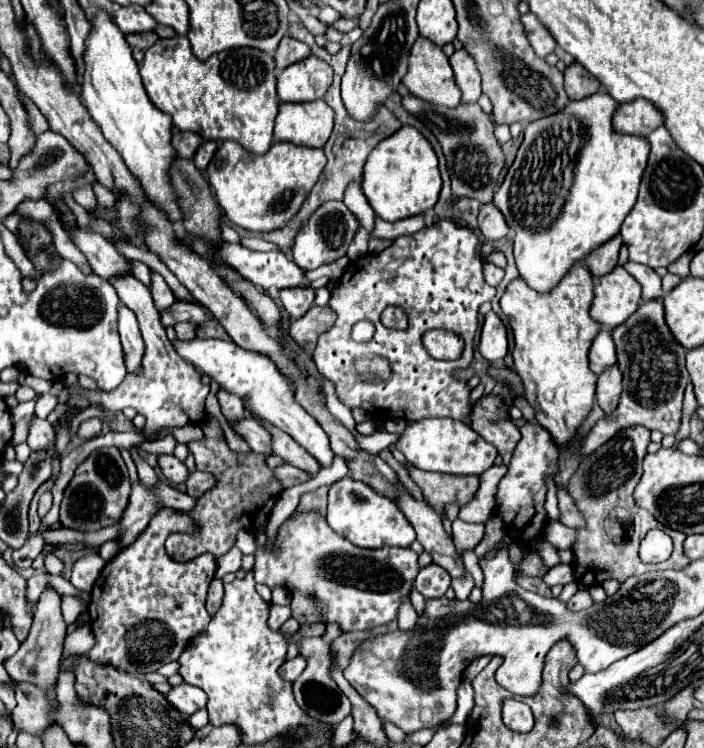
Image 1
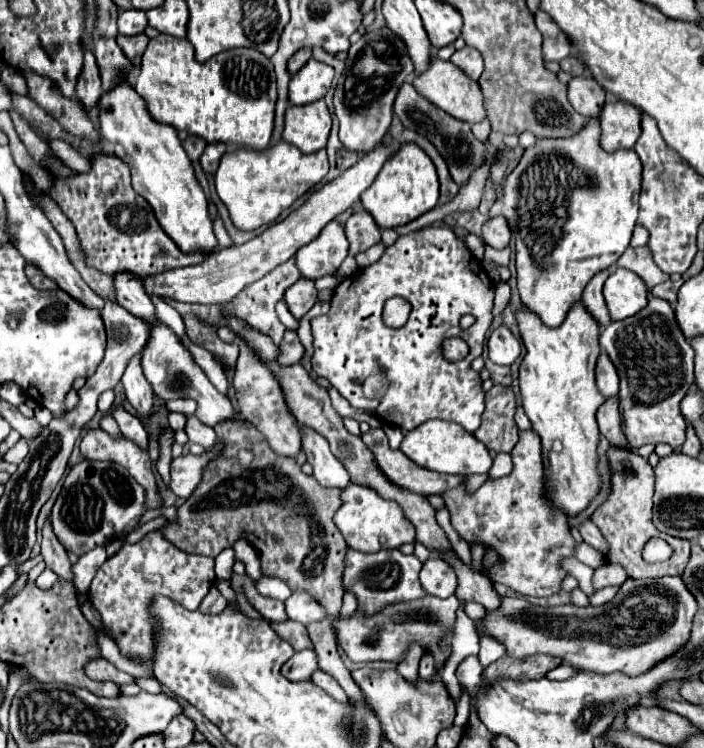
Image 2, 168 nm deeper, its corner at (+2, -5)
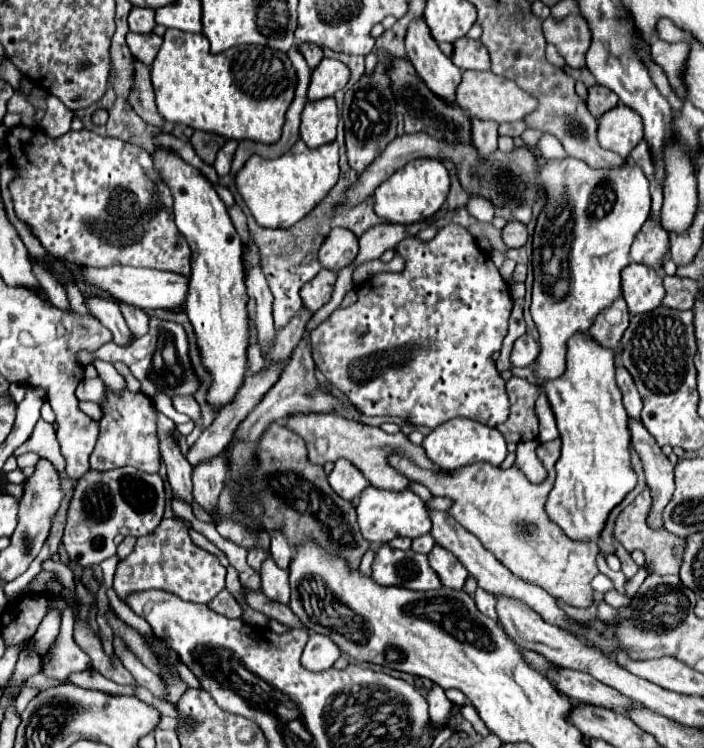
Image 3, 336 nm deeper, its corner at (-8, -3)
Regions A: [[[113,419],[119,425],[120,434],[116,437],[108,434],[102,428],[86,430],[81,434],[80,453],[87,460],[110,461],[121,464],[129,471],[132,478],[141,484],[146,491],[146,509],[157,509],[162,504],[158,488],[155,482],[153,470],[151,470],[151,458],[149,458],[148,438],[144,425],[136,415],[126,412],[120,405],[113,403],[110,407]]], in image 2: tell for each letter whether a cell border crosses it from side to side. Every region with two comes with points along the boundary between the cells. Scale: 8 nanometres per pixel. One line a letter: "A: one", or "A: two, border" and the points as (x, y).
A: two, border (120, 433), (123, 433), (146, 451)

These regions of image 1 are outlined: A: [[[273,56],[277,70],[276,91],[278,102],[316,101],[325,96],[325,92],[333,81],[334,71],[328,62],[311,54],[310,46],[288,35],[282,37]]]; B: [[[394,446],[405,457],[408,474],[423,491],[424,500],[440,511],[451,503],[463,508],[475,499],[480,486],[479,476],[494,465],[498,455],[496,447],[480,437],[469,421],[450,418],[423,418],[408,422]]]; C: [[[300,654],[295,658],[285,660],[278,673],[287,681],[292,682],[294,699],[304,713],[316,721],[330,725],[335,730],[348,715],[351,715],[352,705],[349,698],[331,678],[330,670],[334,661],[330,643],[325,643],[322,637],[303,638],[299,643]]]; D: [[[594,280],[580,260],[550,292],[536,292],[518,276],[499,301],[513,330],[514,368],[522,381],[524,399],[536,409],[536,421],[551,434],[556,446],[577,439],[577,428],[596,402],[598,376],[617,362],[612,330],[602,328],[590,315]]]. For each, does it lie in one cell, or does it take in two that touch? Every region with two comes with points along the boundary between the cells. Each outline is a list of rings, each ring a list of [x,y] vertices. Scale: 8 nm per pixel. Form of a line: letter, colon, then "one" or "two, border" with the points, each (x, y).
A: two, border (311, 55), (287, 65), (277, 72)
B: two, border (407, 465), (411, 464), (422, 470), (446, 474), (476, 474), (478, 476)
C: two, border (300, 653), (305, 665), (300, 675), (292, 682)
D: two, border (601, 327), (591, 341), (587, 351), (588, 367), (597, 376)

